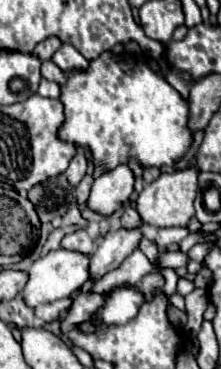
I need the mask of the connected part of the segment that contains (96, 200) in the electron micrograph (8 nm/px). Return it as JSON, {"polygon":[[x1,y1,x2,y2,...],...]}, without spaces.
{"polygon":[[120,164,94,180,88,206,98,214,108,216,124,202,128,202,132,192,134,192,134,174,126,164]]}

